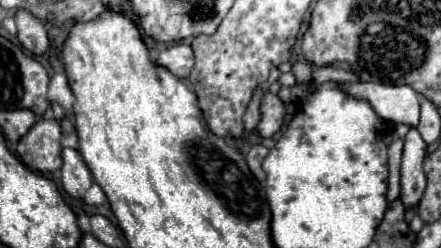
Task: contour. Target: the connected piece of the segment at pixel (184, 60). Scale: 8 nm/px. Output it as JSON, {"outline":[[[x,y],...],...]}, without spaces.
{"outline":[[[180,43],[180,45],[172,45],[164,51],[160,51],[154,63],[158,67],[166,67],[178,79],[186,79],[194,67],[194,53],[192,53],[190,45]]]}

